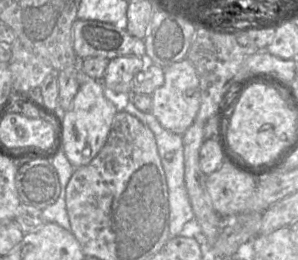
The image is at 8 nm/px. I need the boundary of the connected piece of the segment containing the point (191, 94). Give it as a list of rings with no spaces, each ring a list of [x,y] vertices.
[[[187,58],[164,68],[165,82],[152,94],[152,114],[170,132],[183,135],[194,123],[201,106],[201,87],[196,69]]]

